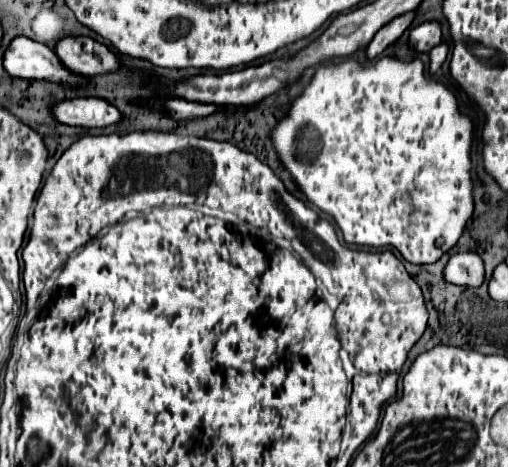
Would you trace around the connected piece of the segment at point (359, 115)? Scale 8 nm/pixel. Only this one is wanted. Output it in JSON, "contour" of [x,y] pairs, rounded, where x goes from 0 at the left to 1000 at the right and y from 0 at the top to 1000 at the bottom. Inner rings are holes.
{"contour":[[[754,120],[722,135],[709,135],[701,126],[681,126],[661,139],[626,139],[598,199],[575,216],[571,238],[535,272],[531,298],[535,298],[539,323],[547,328],[555,358],[571,370],[575,388],[587,396],[587,405],[602,418],[610,435],[618,435],[630,452],[638,452],[661,473],[685,525],[713,525],[713,529],[732,529],[732,533],[776,529],[787,537],[787,546],[803,563],[843,567],[843,563],[858,563],[874,542],[882,542],[902,520],[902,512],[909,507],[917,490],[917,478],[929,465],[929,452],[933,452],[933,422],[929,422],[933,392],[925,375],[929,366],[929,345],[925,345],[929,285],[933,285],[933,263],[921,246],[906,242],[906,225],[894,199],[874,178],[850,165],[839,165],[835,139],[827,126],[789,131],[780,122]]]}

